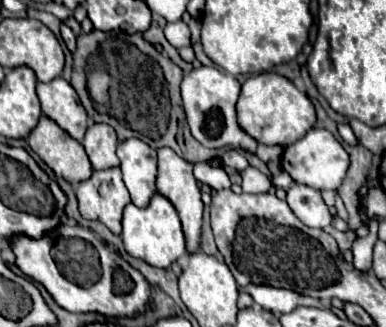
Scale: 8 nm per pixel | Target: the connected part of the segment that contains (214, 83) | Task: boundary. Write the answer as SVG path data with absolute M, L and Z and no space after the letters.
M202 66L192 72L188 72L182 80L182 102L188 116L188 126L192 130L192 136L206 148L242 148L248 152L254 152L258 142L246 134L238 126L236 118L236 100L240 94L240 84L234 76L214 68L214 66Z

